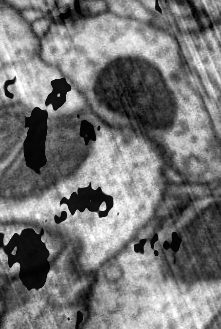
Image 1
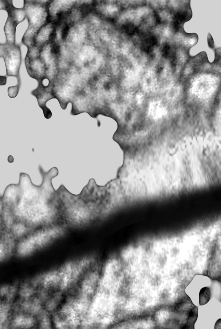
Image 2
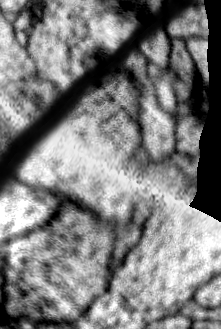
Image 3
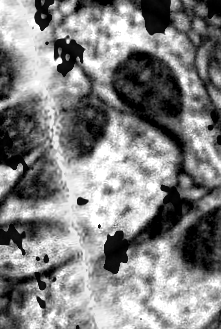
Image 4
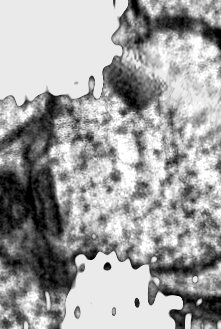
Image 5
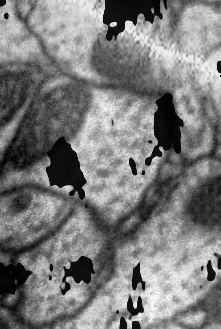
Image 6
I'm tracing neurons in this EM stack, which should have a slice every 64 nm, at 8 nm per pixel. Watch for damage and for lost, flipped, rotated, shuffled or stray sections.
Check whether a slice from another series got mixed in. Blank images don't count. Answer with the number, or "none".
5

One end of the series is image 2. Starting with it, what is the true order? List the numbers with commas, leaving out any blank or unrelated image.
2, 3, 6, 4, 1

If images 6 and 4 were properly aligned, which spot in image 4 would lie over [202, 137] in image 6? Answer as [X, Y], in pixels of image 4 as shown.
[218, 169]

